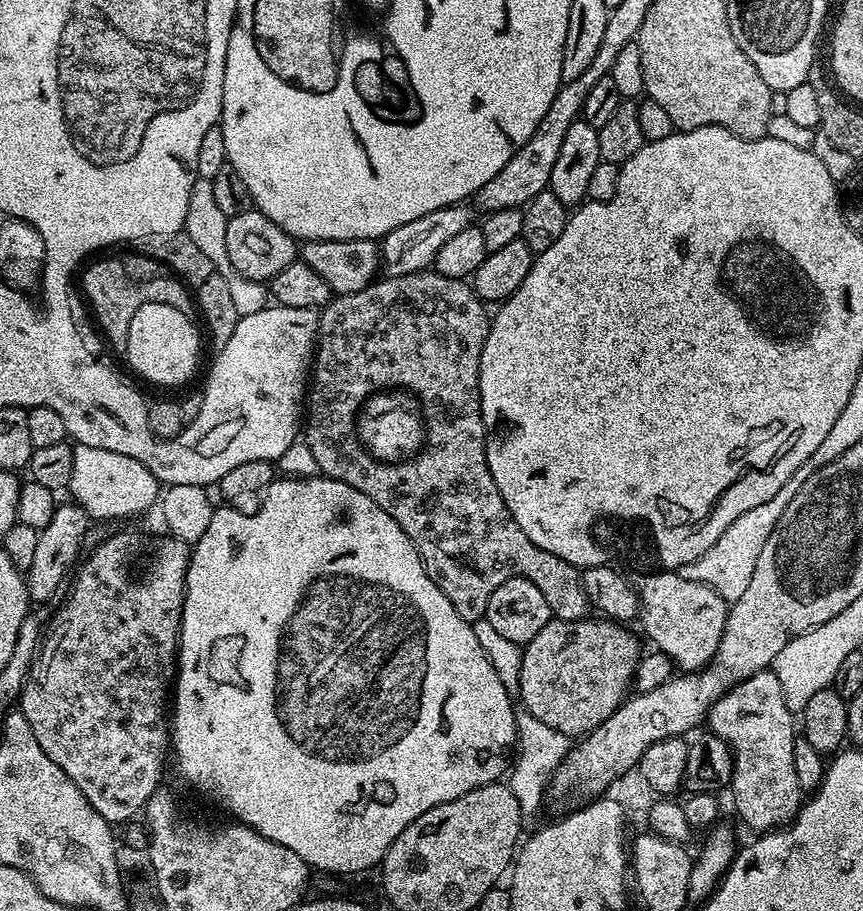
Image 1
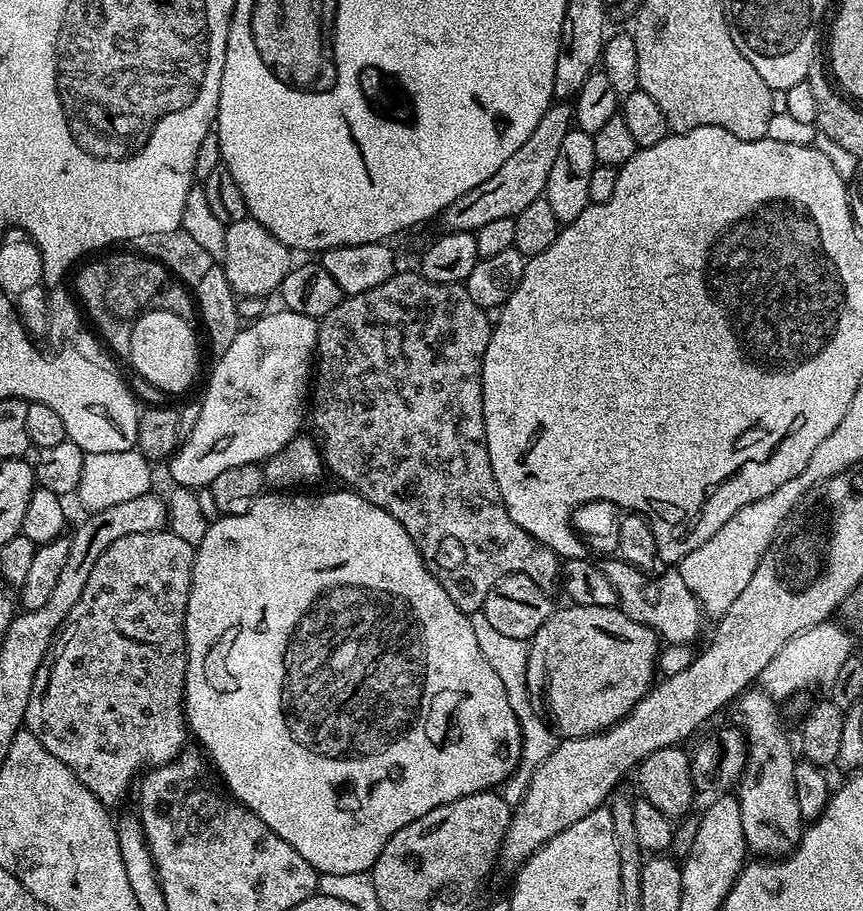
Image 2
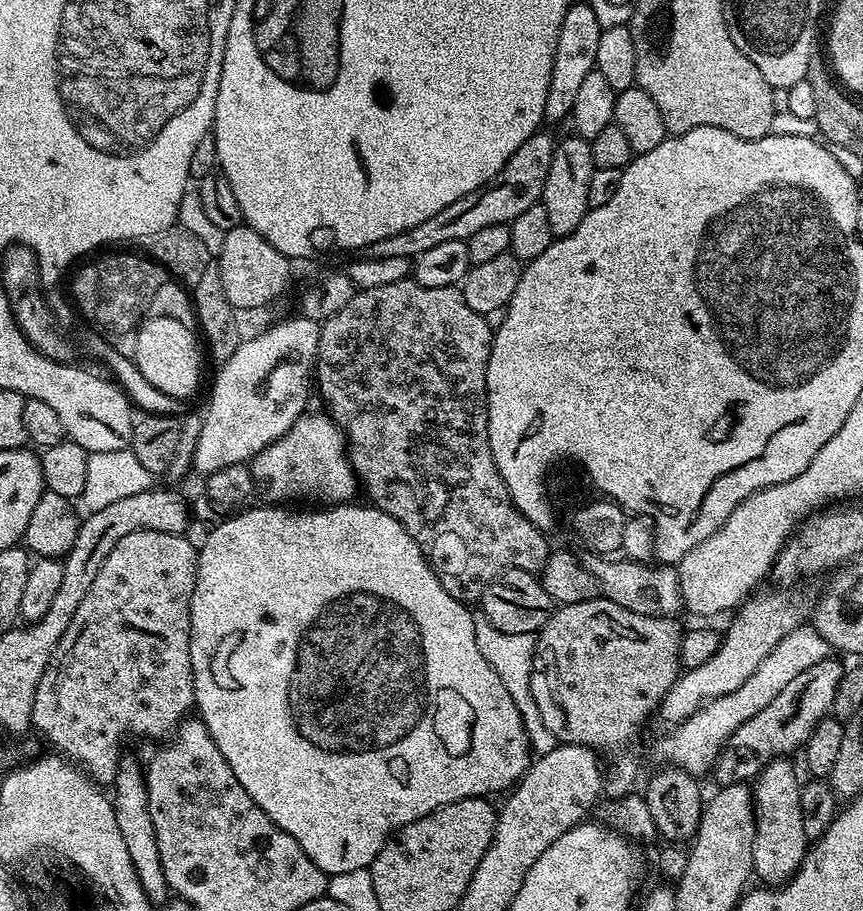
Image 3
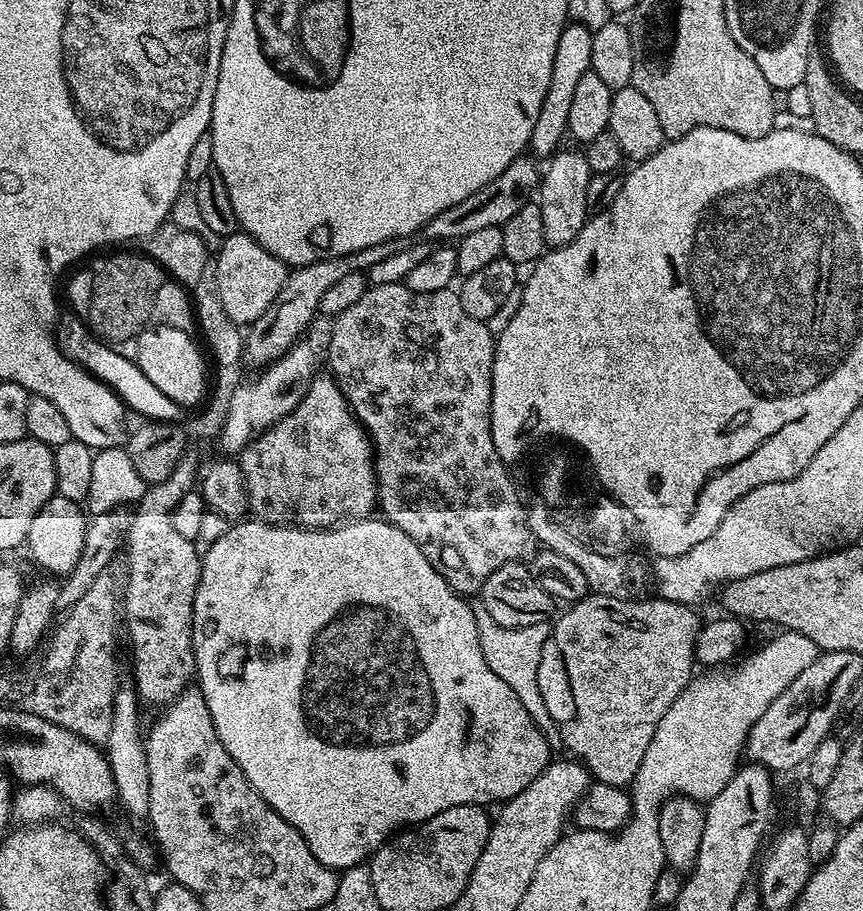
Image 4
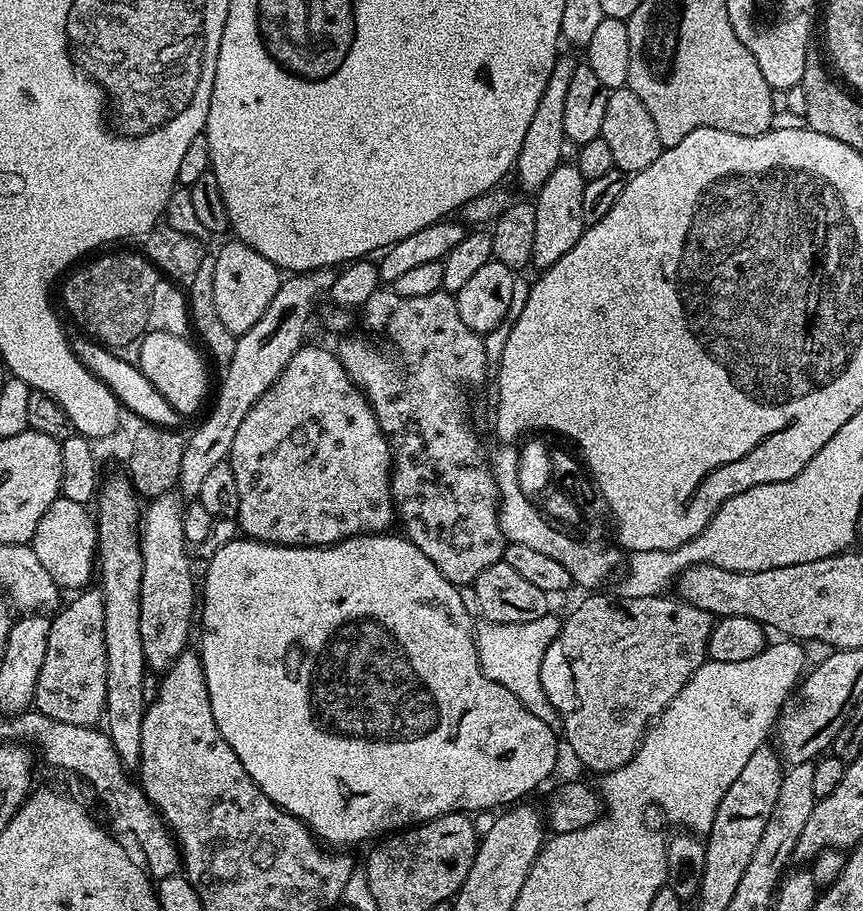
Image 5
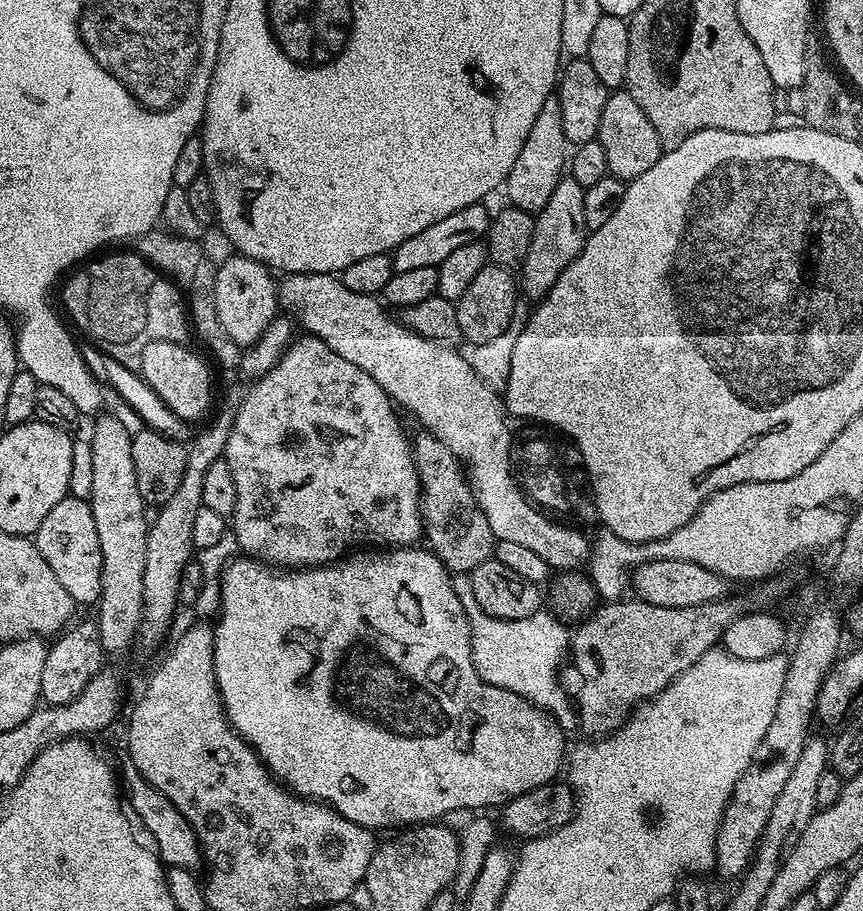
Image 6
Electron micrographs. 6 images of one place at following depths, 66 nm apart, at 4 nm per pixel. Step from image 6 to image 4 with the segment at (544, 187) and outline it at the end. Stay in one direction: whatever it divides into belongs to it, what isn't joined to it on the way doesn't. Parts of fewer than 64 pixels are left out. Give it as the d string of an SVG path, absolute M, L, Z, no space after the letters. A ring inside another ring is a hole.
M569 22L564 25L558 38L558 50L554 50L554 70L550 74L550 86L546 90L546 98L542 98L542 110L538 110L538 122L534 122L530 148L537 157L551 157L561 147L560 139L565 139L574 89L582 79L582 74L592 70L590 62L590 49L594 46L592 34L593 29L587 28L585 24Z

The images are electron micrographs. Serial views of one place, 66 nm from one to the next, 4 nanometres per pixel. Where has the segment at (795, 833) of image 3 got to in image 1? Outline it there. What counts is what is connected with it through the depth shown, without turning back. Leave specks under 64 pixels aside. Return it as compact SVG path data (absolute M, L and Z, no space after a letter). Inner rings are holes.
M765 670L755 672L729 688L720 699L713 702L706 717L707 727L728 743L732 752L732 800L736 803L736 812L744 819L745 826L753 828L753 833L756 834L780 830L791 824L802 803L802 791L797 771L794 770L794 744L798 732L797 729L792 729L792 712L787 703L789 701L775 671Z

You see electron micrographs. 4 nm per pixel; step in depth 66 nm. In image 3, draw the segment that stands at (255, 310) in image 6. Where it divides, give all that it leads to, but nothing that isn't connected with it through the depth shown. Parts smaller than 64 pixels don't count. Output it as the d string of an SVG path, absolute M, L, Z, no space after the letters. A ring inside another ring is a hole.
M241 222L234 230L225 232L222 250L218 257L222 274L222 290L226 290L226 298L230 298L233 308L264 308L271 300L276 300L284 292L288 284L288 267L290 261L283 256L258 230L249 228Z

